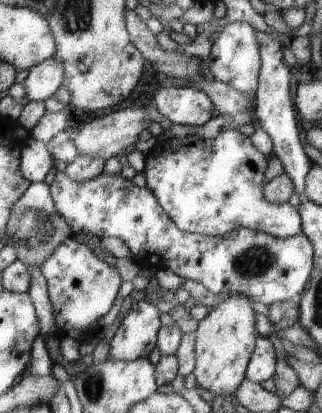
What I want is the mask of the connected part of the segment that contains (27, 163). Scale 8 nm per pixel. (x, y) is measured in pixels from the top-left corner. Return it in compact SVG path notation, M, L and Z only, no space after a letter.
M31 137L25 139L20 166L23 176L28 181L32 183L43 182L51 167L54 167L54 163L56 160L52 156L48 144Z

